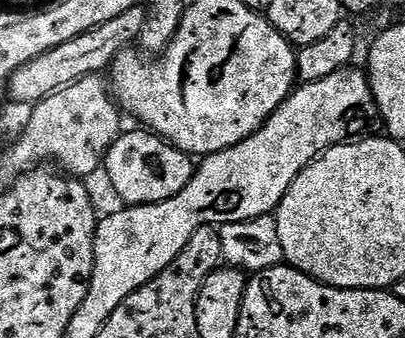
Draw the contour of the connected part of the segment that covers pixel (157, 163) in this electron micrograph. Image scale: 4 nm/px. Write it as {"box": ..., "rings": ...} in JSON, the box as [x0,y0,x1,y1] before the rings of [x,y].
{"box":[102,130,194,205],"rings":[[[151,130],[140,132],[125,131],[112,144],[108,158],[102,167],[110,174],[110,182],[114,182],[114,190],[118,190],[118,198],[125,205],[160,204],[163,200],[174,198],[190,182],[194,171],[193,157],[178,150],[157,136]]]}

